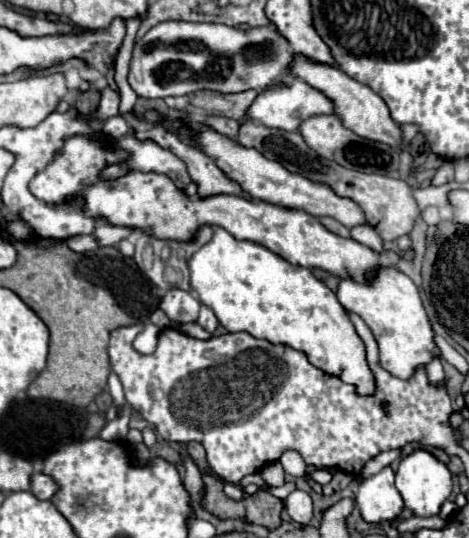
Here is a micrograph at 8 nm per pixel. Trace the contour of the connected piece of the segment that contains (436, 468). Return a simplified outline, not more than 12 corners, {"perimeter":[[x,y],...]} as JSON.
{"perimeter":[[429,451],[399,463],[395,485],[405,509],[439,515],[451,471]]}

